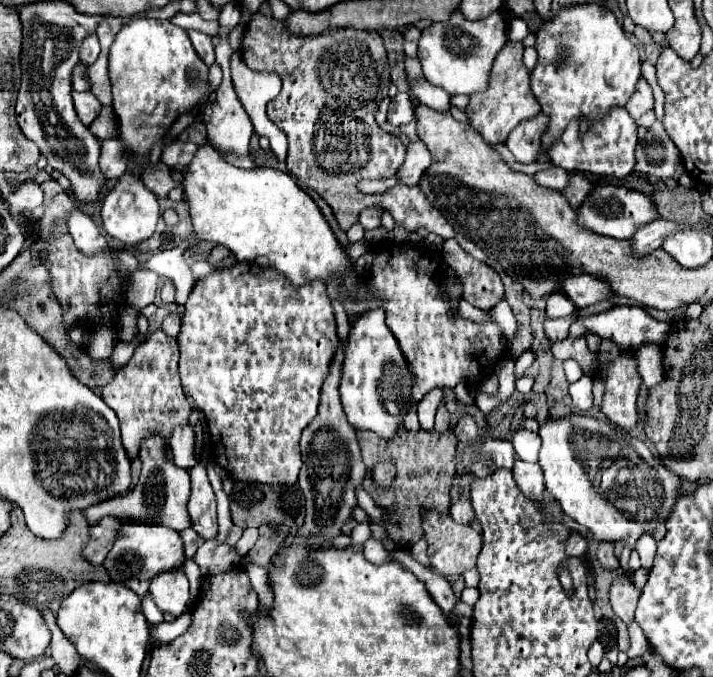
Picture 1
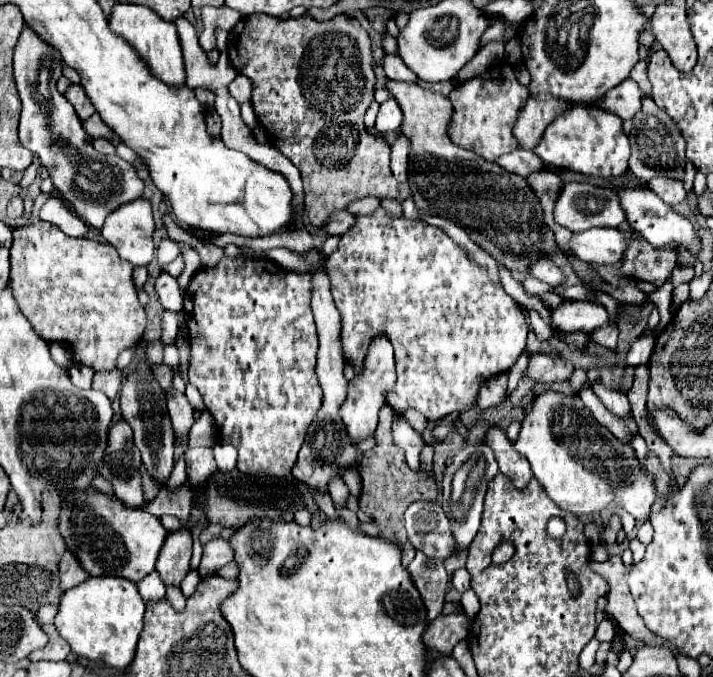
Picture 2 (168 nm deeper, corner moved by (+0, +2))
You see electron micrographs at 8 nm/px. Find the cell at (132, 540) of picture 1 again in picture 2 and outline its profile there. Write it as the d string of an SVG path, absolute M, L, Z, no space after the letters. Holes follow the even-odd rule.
M93 489L71 491L71 495L63 499L59 529L69 549L77 555L91 577L113 575L125 577L133 583L139 583L155 569L159 551L169 535L159 517L139 509L133 511L121 505L117 497L107 497Z

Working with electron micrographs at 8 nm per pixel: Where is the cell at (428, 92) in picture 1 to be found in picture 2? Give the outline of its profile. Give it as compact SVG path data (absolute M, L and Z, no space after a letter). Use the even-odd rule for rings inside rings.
M385 55L385 73L393 81L409 81L409 83L419 83L417 75L401 61L397 55Z

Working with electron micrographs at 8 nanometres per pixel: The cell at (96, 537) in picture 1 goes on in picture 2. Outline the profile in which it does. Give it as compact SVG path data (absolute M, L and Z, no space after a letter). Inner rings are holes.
M65 553L61 563L59 563L59 571L61 571L61 589L69 589L75 587L79 583L83 583L85 579L89 579L89 573L85 573L85 569L81 569L81 561L77 561L73 557L73 553Z

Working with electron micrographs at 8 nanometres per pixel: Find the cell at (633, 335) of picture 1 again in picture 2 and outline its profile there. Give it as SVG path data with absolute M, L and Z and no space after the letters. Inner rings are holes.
M565 299L557 309L551 311L553 325L565 333L587 333L591 335L595 329L605 323L613 323L607 307L593 301L569 301Z

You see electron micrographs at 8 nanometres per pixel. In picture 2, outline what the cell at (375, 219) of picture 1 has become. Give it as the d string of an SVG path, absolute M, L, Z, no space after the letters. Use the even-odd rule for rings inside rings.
M341 211L341 213L335 213L333 215L333 219L325 227L325 231L329 235L343 235L343 233L347 233L355 225L355 221L357 221L357 215L349 213L349 211Z

